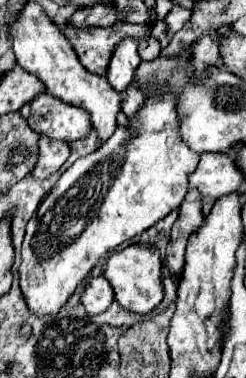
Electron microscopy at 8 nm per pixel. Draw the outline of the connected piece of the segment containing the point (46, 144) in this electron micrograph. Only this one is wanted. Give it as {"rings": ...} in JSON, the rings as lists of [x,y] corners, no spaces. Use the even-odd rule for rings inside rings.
{"rings":[[[48,136],[40,138],[40,160],[34,168],[34,176],[44,180],[48,176],[52,176],[54,172],[60,170],[60,166],[68,160],[70,156],[70,146],[62,140],[52,140]]]}

